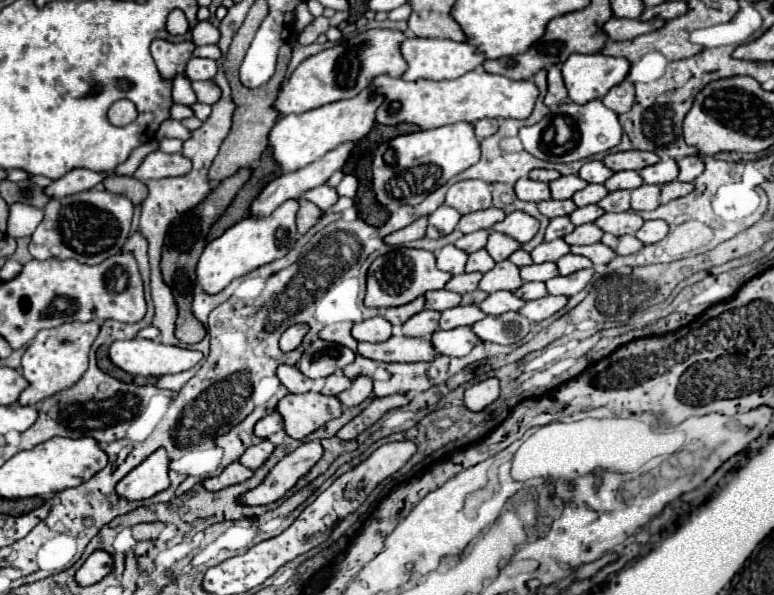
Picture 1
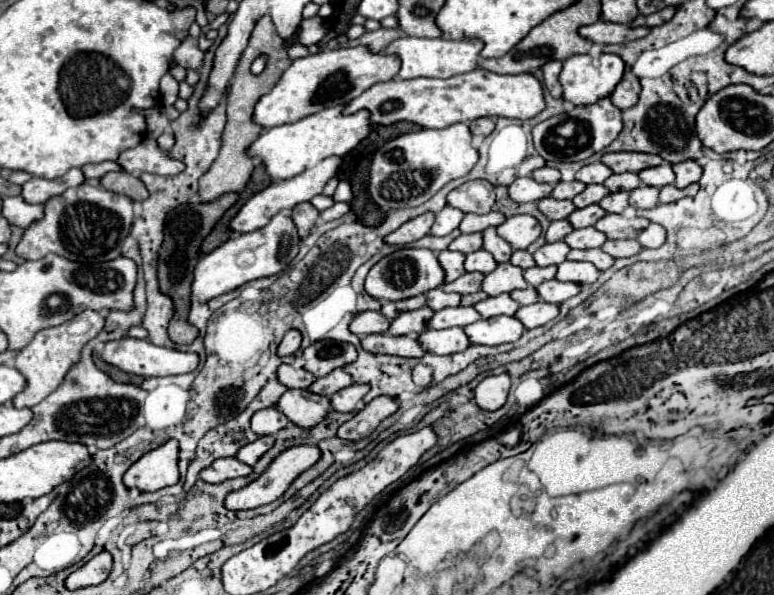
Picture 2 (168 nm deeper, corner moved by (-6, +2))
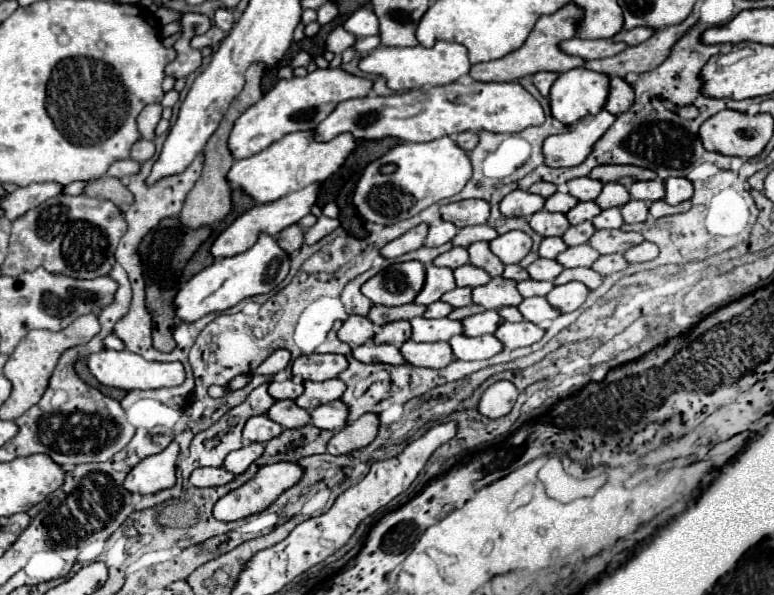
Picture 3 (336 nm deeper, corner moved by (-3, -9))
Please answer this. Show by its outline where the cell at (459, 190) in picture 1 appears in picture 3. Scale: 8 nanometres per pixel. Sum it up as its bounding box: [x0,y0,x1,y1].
[441,200,489,228]

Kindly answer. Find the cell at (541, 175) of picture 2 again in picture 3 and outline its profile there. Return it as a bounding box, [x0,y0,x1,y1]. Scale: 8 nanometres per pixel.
[529,182,557,198]

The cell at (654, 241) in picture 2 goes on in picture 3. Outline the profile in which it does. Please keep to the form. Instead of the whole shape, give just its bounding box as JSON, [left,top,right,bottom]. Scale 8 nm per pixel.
[625,242,659,264]

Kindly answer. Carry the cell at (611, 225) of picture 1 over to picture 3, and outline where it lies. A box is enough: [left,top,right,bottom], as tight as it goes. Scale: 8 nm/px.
[589,230,645,254]

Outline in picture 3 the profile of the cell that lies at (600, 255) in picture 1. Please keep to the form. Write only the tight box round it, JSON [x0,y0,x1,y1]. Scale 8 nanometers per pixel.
[553,268,603,290]

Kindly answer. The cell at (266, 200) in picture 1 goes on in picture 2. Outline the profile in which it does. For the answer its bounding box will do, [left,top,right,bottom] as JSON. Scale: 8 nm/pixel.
[230,157,340,233]

